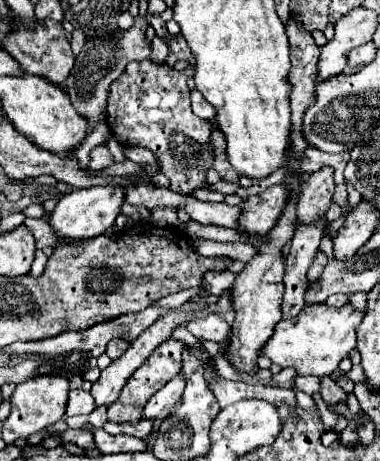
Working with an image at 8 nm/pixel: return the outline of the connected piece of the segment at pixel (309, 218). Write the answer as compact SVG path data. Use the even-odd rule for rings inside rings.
M323 168L305 178L301 196L297 200L297 220L303 224L313 224L323 218L333 200L333 168Z

